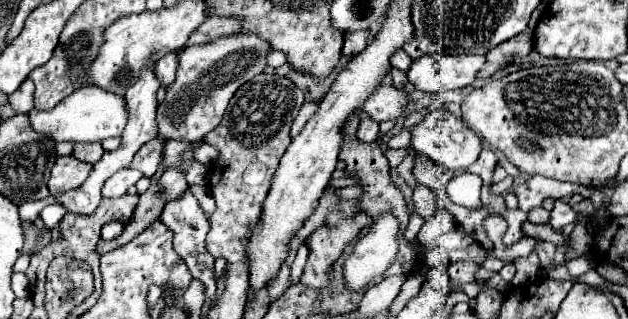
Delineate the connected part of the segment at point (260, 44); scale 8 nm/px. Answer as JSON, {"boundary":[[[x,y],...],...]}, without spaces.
{"boundary":[[[236,32],[236,36],[220,36],[208,44],[188,46],[180,54],[180,66],[176,72],[176,80],[168,86],[166,100],[158,106],[158,138],[174,138],[174,140],[202,140],[208,132],[212,132],[226,112],[226,106],[234,92],[256,74],[262,74],[268,66],[268,54],[272,52],[266,40],[260,36],[246,36]]]}

